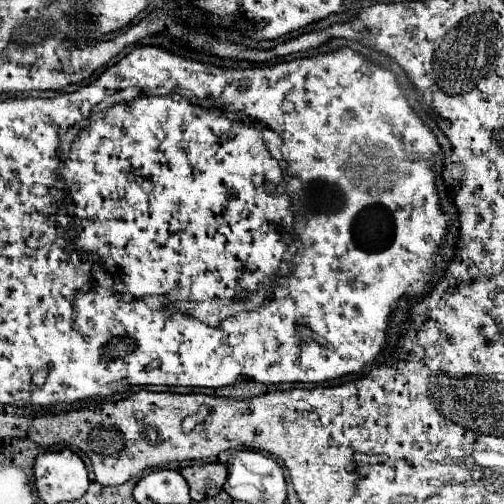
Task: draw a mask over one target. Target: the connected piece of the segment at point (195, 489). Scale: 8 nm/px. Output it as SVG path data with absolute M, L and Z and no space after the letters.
M221 462L185 466L185 468L181 468L181 474L189 484L191 498L201 502L201 500L217 496L221 492L223 482L227 478L227 466Z

